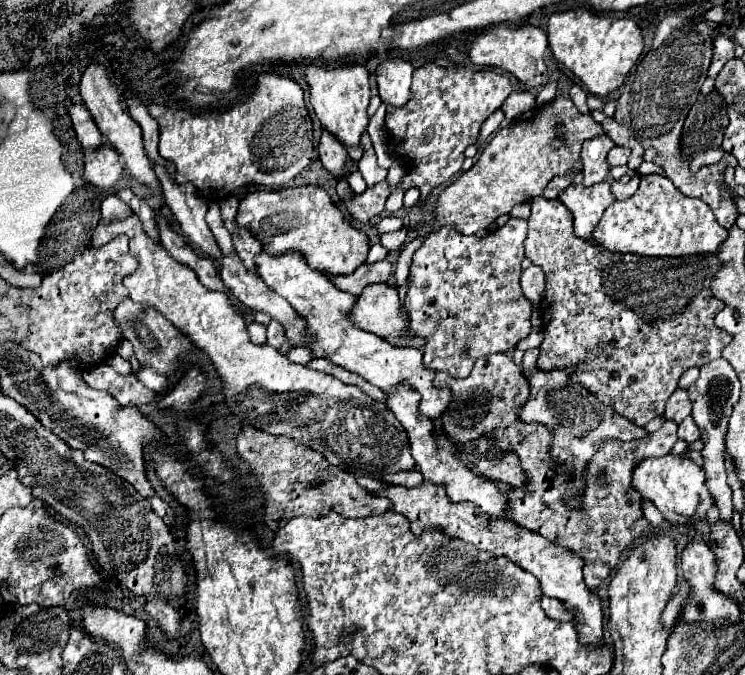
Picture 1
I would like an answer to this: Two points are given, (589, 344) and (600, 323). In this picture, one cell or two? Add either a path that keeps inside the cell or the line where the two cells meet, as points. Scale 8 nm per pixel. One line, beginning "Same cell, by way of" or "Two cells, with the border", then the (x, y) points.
Same cell, by way of (591, 333)

